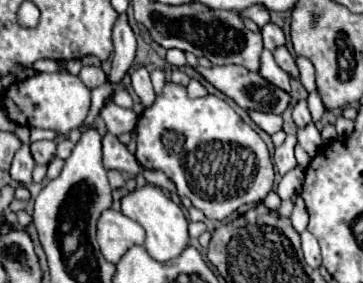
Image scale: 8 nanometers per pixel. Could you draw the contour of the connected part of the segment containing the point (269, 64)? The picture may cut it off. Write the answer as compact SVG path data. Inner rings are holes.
M262 51L262 57L260 57L260 71L258 71L266 81L270 81L272 85L284 89L284 91L290 91L290 77L276 65L274 57L270 51Z

